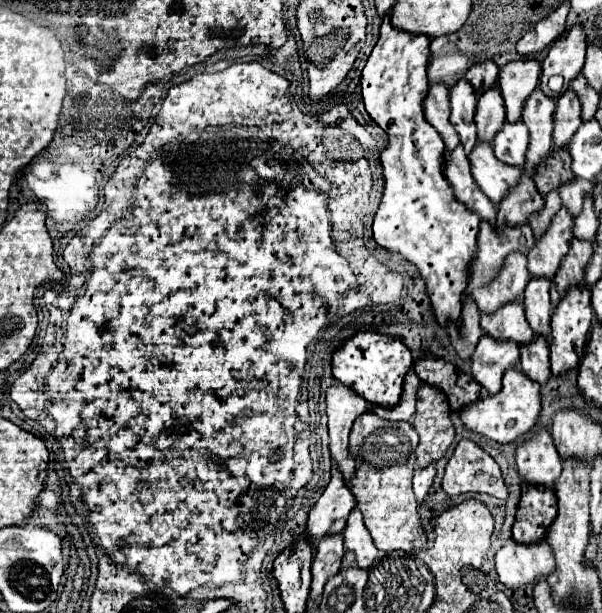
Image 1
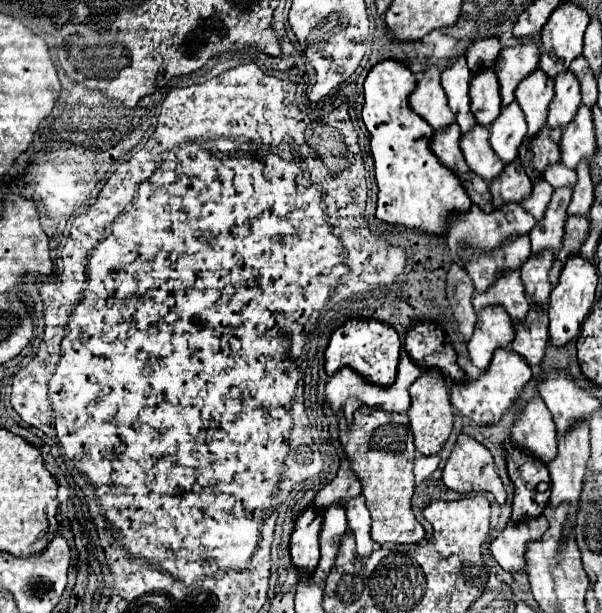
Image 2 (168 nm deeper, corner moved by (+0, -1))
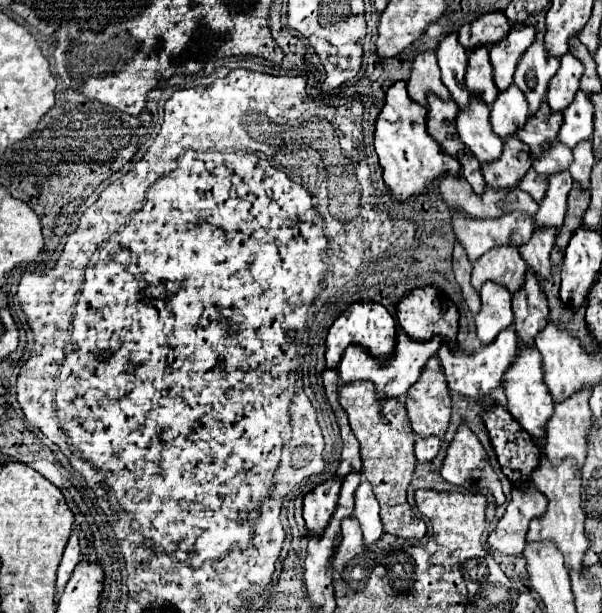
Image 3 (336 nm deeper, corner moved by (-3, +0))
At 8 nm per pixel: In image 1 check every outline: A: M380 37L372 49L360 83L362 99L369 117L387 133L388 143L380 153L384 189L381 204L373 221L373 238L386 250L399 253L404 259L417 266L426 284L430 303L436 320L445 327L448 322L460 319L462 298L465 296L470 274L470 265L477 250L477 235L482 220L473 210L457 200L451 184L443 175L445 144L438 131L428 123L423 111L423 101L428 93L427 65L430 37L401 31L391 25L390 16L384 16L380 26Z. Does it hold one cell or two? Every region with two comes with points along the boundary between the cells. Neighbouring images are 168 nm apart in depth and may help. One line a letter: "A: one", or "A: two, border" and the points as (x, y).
A: one

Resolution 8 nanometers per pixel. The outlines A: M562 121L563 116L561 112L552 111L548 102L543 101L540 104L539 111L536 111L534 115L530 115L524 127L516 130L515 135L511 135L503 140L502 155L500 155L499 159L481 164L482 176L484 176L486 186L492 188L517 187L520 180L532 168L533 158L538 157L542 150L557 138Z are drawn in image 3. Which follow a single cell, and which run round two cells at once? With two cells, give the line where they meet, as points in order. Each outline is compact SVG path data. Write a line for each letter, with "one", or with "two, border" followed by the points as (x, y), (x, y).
A: two, border (514, 135), (528, 148), (533, 157)

